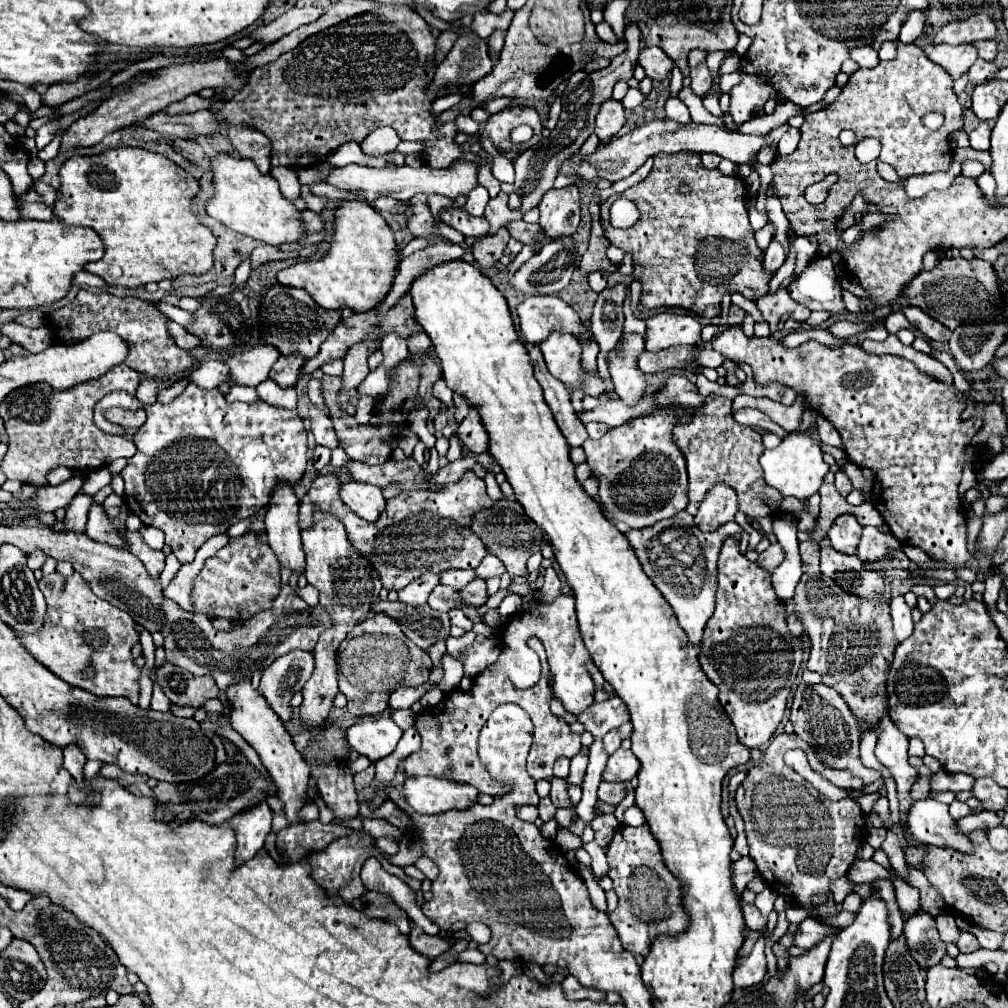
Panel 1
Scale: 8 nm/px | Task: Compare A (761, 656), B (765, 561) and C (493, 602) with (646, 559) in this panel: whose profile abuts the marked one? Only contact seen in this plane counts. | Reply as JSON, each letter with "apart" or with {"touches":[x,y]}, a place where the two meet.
{"A":{"touches":[716,590]},"B":"apart","C":"apart"}

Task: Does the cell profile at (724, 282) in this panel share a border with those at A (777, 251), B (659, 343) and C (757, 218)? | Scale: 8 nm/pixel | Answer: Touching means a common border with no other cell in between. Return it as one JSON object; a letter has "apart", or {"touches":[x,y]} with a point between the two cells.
{"A":{"touches":[764,267]},"B":{"touches":[689,313]},"C":{"touches":[750,222]}}

